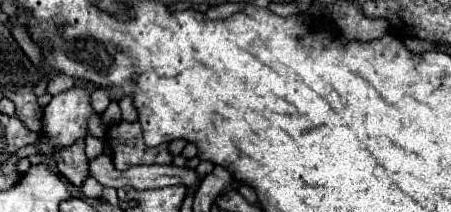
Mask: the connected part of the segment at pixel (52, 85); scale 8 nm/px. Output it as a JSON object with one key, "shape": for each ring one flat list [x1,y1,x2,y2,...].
{"shape":[[58,73,47,86,47,93,54,96,74,86,74,79,63,73]]}

